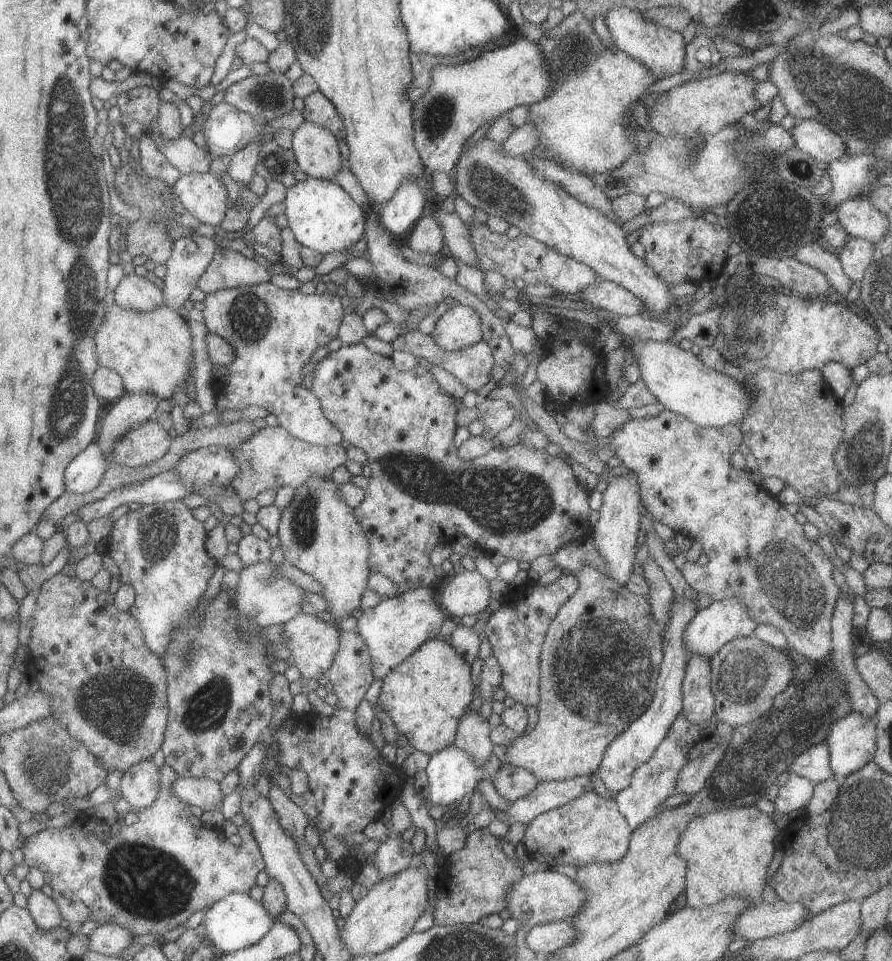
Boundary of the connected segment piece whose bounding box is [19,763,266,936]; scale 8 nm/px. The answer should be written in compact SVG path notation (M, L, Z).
M166 763L160 770L159 797L152 806L137 810L138 822L110 826L80 814L72 825L47 828L24 839L19 854L30 869L36 867L51 874L52 898L64 919L89 926L116 923L131 930L135 936L147 933L162 935L184 924L204 906L213 905L234 891L249 894L250 888L256 885L256 876L266 865L250 824L239 828L243 839L239 847L230 843L222 829L197 829L190 823L192 807L173 793L179 774Z

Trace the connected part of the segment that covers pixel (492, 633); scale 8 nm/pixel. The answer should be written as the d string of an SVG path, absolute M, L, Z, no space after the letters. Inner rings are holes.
M564 572L555 582L540 584L527 581L520 586L508 588L500 602L502 607L492 611L485 626L491 644L492 655L499 660L503 679L500 687L507 696L525 707L536 707L540 702L541 650L551 620L560 607L578 590L579 580L573 573Z

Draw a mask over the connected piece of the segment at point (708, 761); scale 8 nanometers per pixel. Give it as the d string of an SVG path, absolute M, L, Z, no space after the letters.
M724 737L721 744L708 754L690 761L677 776L675 792L686 796L696 794L706 782L709 774L722 762L727 749L729 737Z

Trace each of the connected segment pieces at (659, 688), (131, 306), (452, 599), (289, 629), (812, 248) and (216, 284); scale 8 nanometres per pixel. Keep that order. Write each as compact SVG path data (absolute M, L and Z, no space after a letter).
M674 597L669 608L669 619L663 630L663 659L660 674L648 710L637 718L622 734L619 734L607 747L597 774L614 796L630 783L633 772L644 764L658 748L660 741L669 733L670 725L683 709L683 680L687 662L691 655L684 642L688 624L698 614L696 599Z
M136 273L124 275L114 291L114 302L128 310L151 311L165 304L163 289Z
M465 570L447 577L447 584L439 588L440 608L446 616L461 622L471 621L490 604L489 581L478 571Z
M304 612L284 623L283 641L285 635L289 638L286 646L290 649L289 662L296 666L304 678L314 678L319 682L324 681L325 672L332 666L336 653L339 651L339 628L328 620Z
M817 241L801 246L796 251L795 257L800 262L823 272L834 291L844 301L854 281L844 272L843 264L836 252L831 252L822 241Z
M218 247L210 264L198 279L197 287L208 294L220 289L267 283L271 275L272 272L258 261L245 257L238 251Z

